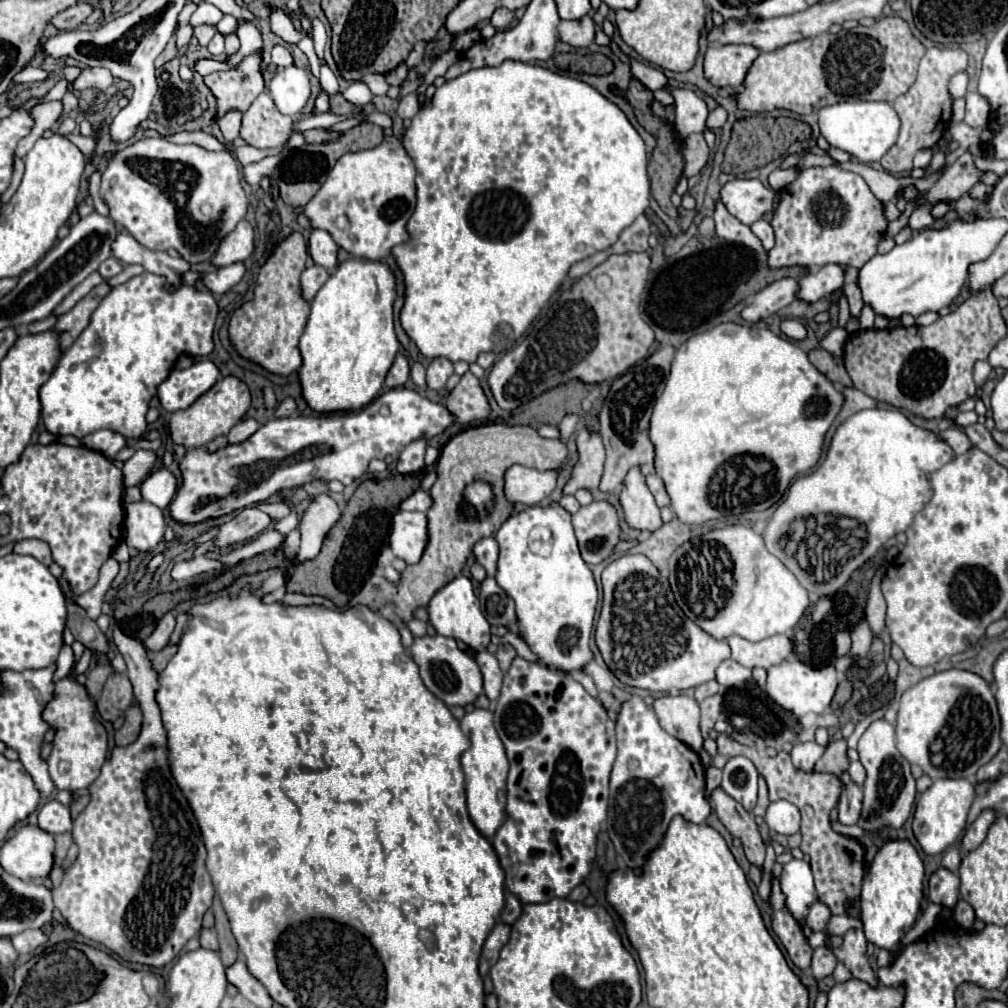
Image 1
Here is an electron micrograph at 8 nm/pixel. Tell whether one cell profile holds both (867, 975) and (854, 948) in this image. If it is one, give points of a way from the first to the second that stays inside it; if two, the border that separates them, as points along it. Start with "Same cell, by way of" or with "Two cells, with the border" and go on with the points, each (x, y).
Same cell, by way of (862, 961)

